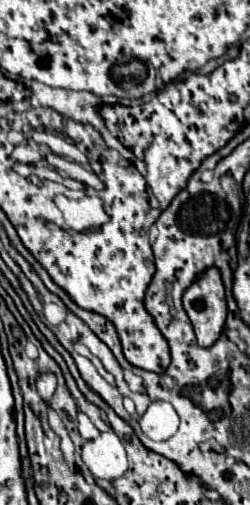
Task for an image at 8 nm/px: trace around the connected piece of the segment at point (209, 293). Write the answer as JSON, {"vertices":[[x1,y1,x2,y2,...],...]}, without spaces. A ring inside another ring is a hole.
{"vertices":[[211,267,199,275,199,279,185,291,183,305,193,321,199,345,211,347,223,332,227,316,225,289,219,269],[197,303,203,307,197,309]]}

